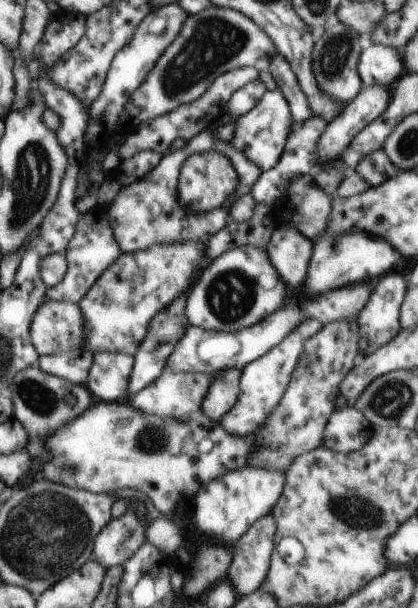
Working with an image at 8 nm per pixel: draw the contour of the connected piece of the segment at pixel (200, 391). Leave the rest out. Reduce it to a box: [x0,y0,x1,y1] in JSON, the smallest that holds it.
[131,365,215,419]

